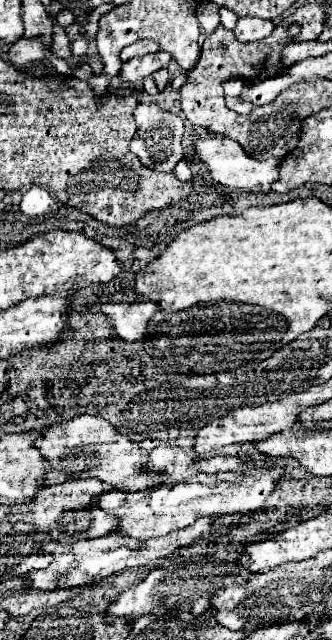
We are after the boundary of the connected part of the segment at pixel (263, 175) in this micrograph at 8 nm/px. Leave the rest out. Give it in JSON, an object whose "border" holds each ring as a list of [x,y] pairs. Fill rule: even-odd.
{"border":[[[207,137],[195,141],[195,151],[201,161],[207,163],[211,177],[225,185],[225,187],[235,187],[251,193],[269,193],[271,185],[279,179],[279,159],[255,159],[243,151],[243,147],[229,137]]]}

